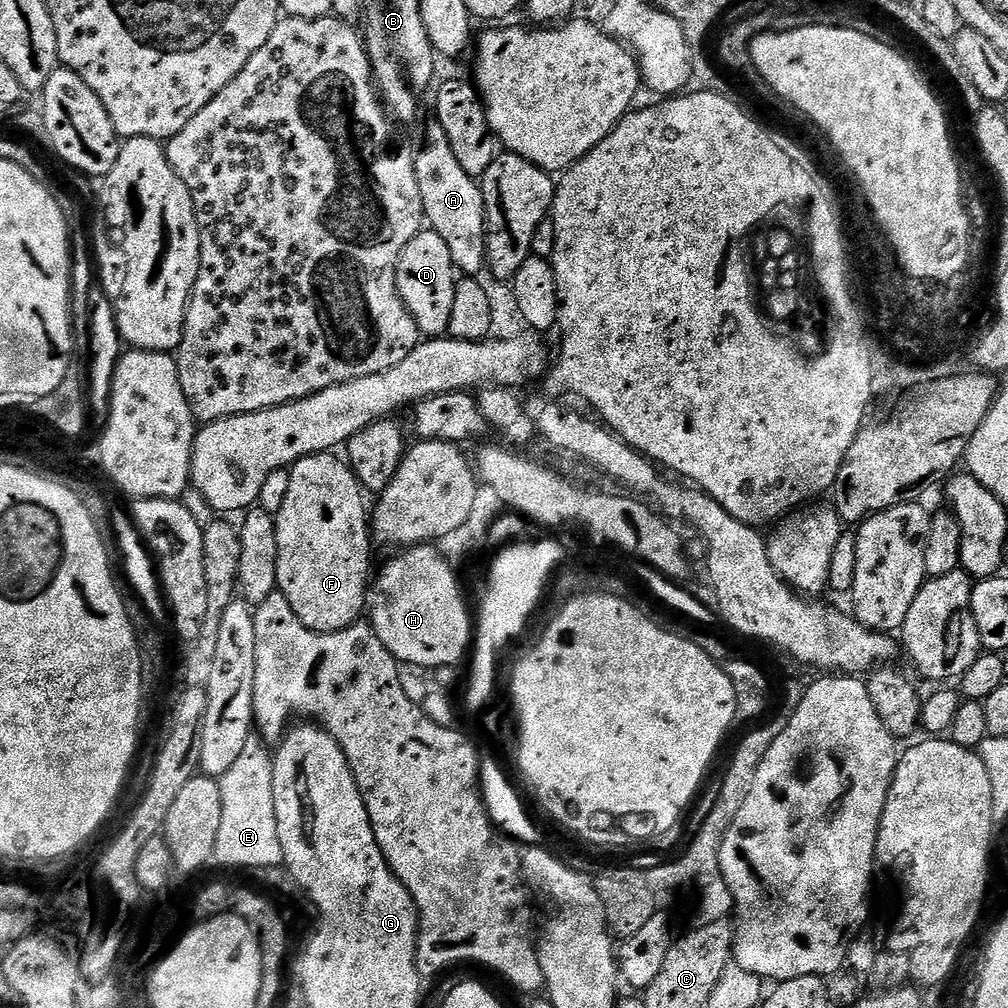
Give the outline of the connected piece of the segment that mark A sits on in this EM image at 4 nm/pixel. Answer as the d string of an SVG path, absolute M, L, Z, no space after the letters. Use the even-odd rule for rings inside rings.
M434 118L424 128L424 144L425 148L416 152L414 174L418 178L418 194L422 194L427 227L450 246L450 258L465 277L479 277L479 272L485 271L488 251L484 241L484 195L477 177L462 170L454 150L450 150L446 130Z

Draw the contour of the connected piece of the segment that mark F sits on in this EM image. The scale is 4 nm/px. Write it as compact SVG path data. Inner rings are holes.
M320 452L316 456L304 456L298 463L292 465L288 476L288 489L284 492L284 497L280 500L280 509L275 509L276 517L276 533L278 534L278 578L276 579L276 587L286 598L286 602L290 602L290 606L294 610L294 614L298 614L298 618L310 630L315 632L340 632L344 628L349 628L351 624L357 623L361 619L360 611L365 611L366 597L370 592L370 576L368 580L368 571L372 568L372 548L374 549L374 536L370 531L370 508L364 505L366 493L360 487L352 469L348 467L343 459L340 460L336 454L332 452Z

